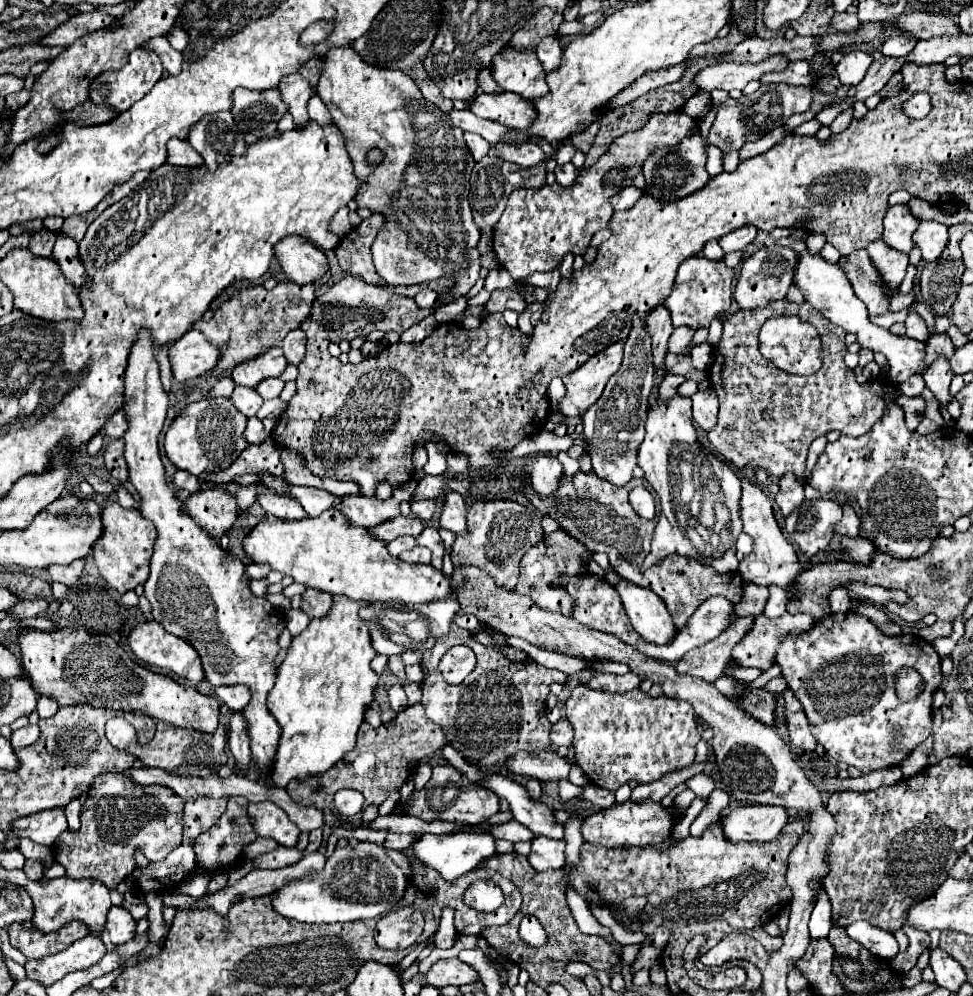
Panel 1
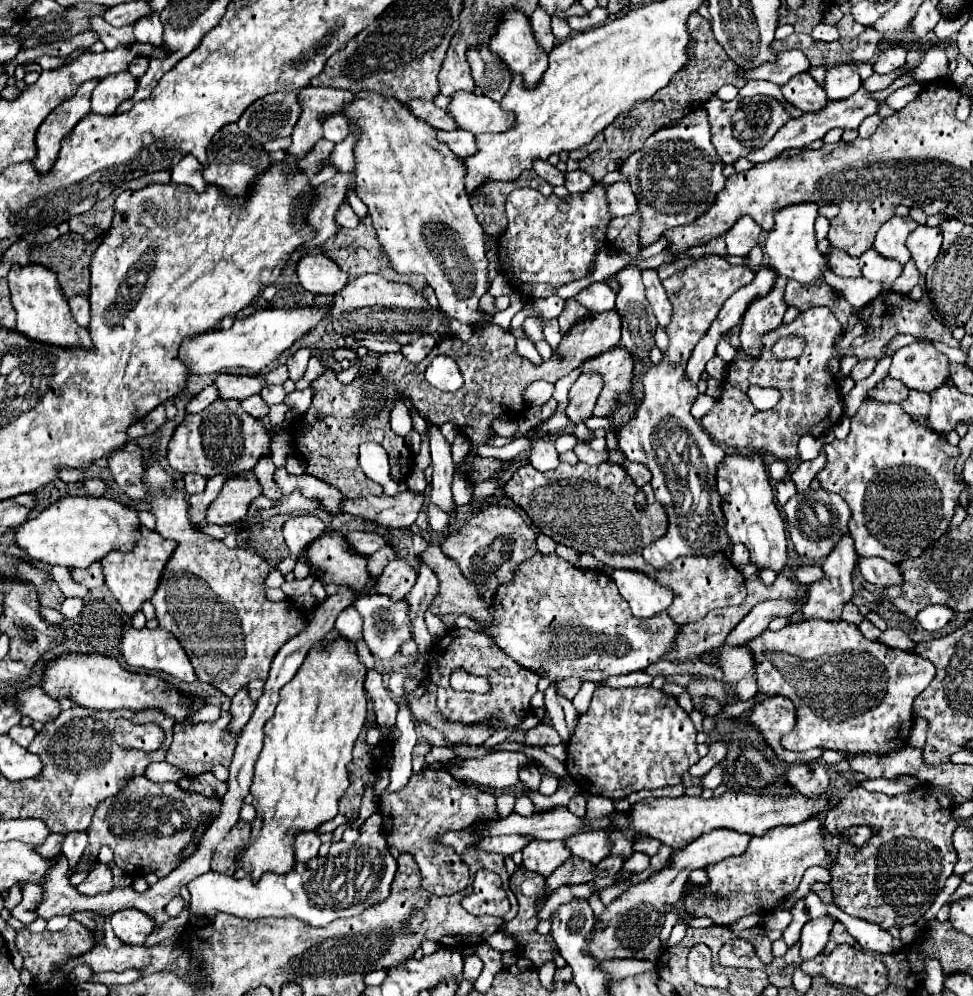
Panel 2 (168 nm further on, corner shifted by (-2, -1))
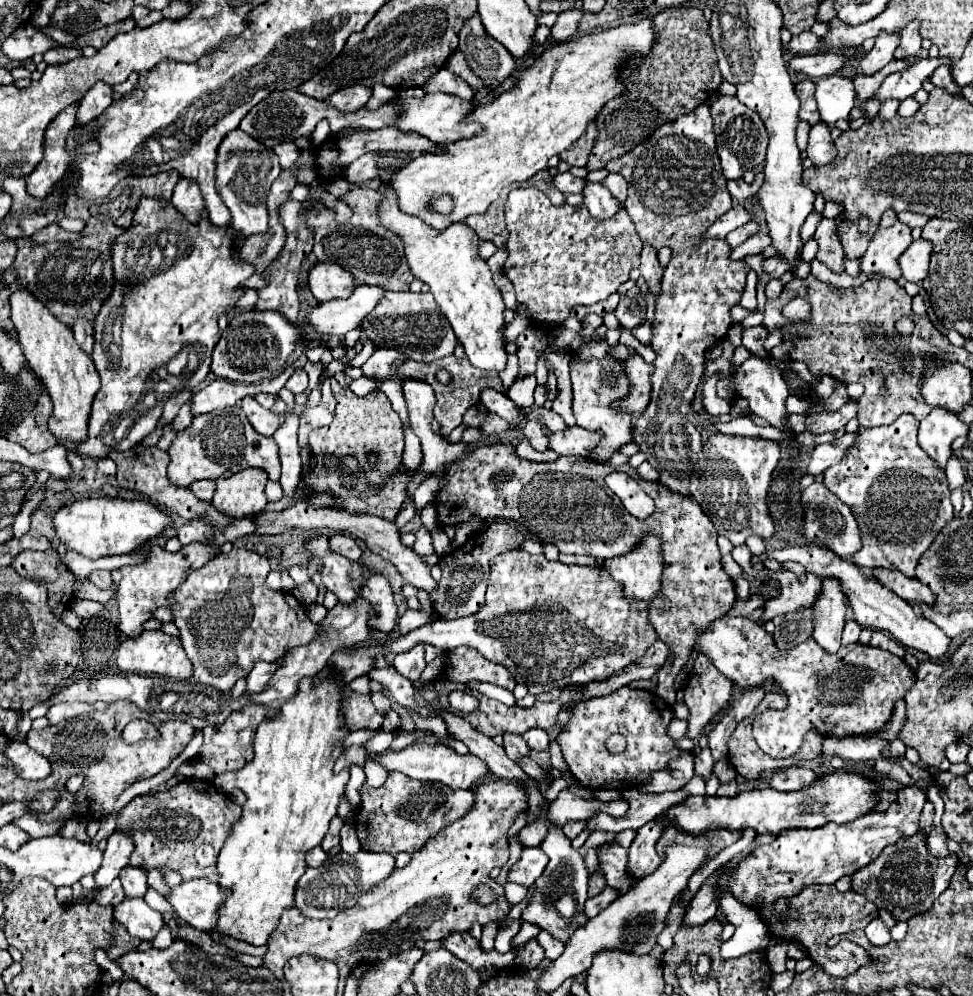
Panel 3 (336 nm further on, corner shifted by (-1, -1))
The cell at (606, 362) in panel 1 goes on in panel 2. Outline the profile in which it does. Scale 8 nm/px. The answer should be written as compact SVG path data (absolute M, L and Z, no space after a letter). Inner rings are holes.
M616 346L608 354L600 354L580 366L582 374L598 374L604 380L604 388L596 400L592 416L604 416L614 408L614 398L620 392L626 392L634 376L634 358L628 350Z

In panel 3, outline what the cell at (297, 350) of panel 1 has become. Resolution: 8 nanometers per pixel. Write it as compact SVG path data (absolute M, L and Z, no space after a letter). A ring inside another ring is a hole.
M299 368L299 370L295 370L293 372L293 376L287 380L287 384L285 384L285 388L287 390L291 390L293 394L301 394L301 392L305 392L307 390L307 374L305 374L305 370L303 368Z

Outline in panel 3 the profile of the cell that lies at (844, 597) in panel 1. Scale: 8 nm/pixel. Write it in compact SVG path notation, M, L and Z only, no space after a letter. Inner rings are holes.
M853 620L845 622L845 630L843 630L843 638L841 638L841 646L847 646L847 644L857 642L859 632L861 632L861 626L859 626L857 622L853 622Z

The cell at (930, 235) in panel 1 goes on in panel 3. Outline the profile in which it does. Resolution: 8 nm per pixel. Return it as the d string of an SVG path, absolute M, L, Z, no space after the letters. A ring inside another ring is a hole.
M919 238L915 240L903 256L899 256L899 268L907 282L923 282L929 272L929 256L931 256L931 242Z

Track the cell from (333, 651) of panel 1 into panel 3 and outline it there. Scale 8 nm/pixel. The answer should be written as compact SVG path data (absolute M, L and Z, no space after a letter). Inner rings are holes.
M329 676L327 680L323 680L323 682L321 682L319 686L315 686L315 688L313 688L311 682L313 682L313 678L303 678L301 684L299 684L299 692L297 692L289 702L285 702L285 704L279 708L279 714L277 714L273 720L265 720L265 722L259 724L257 734L255 734L255 742L253 742L253 748L255 748L255 758L253 758L253 762L249 762L249 764L247 764L245 768L241 768L241 770L223 772L223 774L215 776L215 780L213 780L215 786L217 786L219 790L233 790L233 788L239 788L239 790L243 790L245 796L247 796L247 802L243 804L243 814L241 814L241 818L239 818L237 822L233 822L231 832L229 832L229 836L227 836L227 840L225 840L225 844L223 844L221 852L219 852L219 856L217 856L217 872L219 872L219 878L221 878L217 884L223 886L223 888L227 888L227 890L231 890L231 896L227 898L227 902L223 902L223 906L219 906L219 918L217 918L215 930L217 930L219 934L223 934L223 936L229 936L229 938L247 942L247 944L251 944L251 946L263 946L263 944L267 944L271 932L273 932L275 926L279 924L281 912L295 906L295 886L297 886L299 878L303 876L303 872L307 870L307 866L305 866L305 854L307 854L313 846L319 846L321 840L323 840L323 836L327 834L329 822L331 822L331 818L337 814L339 800L341 800L341 796L343 796L343 792L345 792L345 784L347 784L347 780L349 780L349 770L347 770L347 768L345 768L343 772L339 772L339 774L333 772L333 764L335 764L335 760L337 760L337 758L341 756L341 752L343 752L341 740L349 734L349 730L341 728L341 726L343 726L343 718L339 716L339 710L341 710L341 694L343 694L343 692L341 692L341 688L339 688L339 678L337 678L337 676Z

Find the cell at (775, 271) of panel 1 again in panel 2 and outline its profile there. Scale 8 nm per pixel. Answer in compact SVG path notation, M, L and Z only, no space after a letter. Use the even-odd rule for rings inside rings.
M776 278L776 290L770 290L764 298L756 298L748 306L742 326L740 326L740 346L746 354L760 354L760 336L782 324L782 316L788 306L784 306L784 286L786 278Z

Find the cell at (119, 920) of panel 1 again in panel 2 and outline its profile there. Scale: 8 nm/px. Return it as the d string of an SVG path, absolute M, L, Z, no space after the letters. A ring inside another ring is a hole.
M118 910L110 916L110 924L114 934L124 942L124 944L140 944L144 938L150 934L154 922L140 910Z

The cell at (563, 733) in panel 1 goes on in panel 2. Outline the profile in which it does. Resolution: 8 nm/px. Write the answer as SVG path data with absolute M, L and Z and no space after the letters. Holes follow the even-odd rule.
M538 724L536 728L528 730L526 742L532 746L544 746L544 744L562 744L560 734L554 730L554 726L546 726L546 724Z

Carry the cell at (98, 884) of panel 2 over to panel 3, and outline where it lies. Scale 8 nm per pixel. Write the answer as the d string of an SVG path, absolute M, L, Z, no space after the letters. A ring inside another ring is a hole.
M115 830L107 840L107 850L103 854L103 864L95 874L95 882L99 888L109 886L121 872L125 864L129 864L129 856L133 852L133 842L129 834Z

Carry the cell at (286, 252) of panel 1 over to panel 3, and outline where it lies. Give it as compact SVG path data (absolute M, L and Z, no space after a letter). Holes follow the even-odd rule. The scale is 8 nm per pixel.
M319 262L309 272L309 288L319 302L329 302L337 298L349 298L355 290L355 282L339 264Z

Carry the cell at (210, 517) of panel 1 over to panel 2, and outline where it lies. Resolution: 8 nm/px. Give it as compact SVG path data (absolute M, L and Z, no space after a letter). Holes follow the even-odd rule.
M254 472L244 474L244 478L228 480L222 492L218 494L218 498L208 506L206 522L220 524L220 526L238 522L246 514L250 502L260 494L262 494L262 488Z

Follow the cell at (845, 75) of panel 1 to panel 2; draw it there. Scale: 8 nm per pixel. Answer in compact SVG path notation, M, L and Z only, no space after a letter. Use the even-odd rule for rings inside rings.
M838 64L826 74L826 94L830 100L844 100L862 86L858 66L856 64Z

